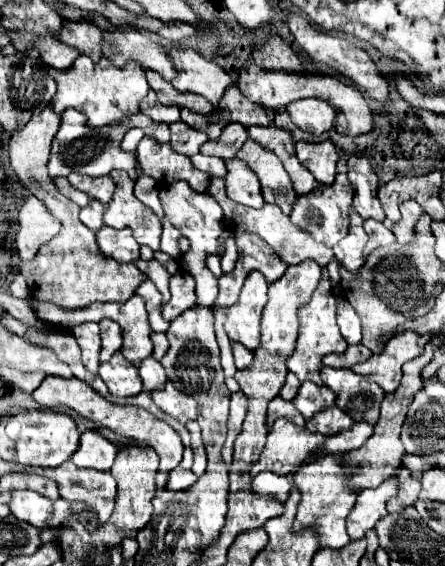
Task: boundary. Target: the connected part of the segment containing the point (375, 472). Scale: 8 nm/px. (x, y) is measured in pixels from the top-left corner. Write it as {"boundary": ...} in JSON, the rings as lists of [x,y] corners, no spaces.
{"boundary":[[[426,354],[412,360],[412,362],[406,362],[402,366],[402,384],[396,392],[392,394],[386,394],[384,396],[384,402],[382,402],[382,410],[380,410],[380,418],[378,422],[374,424],[374,434],[366,440],[366,444],[358,450],[352,450],[348,454],[340,454],[340,460],[346,464],[346,466],[352,466],[352,468],[360,468],[360,470],[354,470],[352,472],[352,482],[348,482],[348,486],[352,486],[352,490],[356,490],[356,494],[360,490],[366,490],[366,488],[376,488],[380,486],[380,482],[384,482],[386,478],[394,476],[398,466],[400,466],[400,460],[404,456],[404,446],[400,442],[400,428],[404,424],[404,418],[406,418],[406,412],[408,412],[408,406],[412,404],[414,400],[414,394],[422,388],[424,380],[420,378],[420,370],[426,366]]]}

